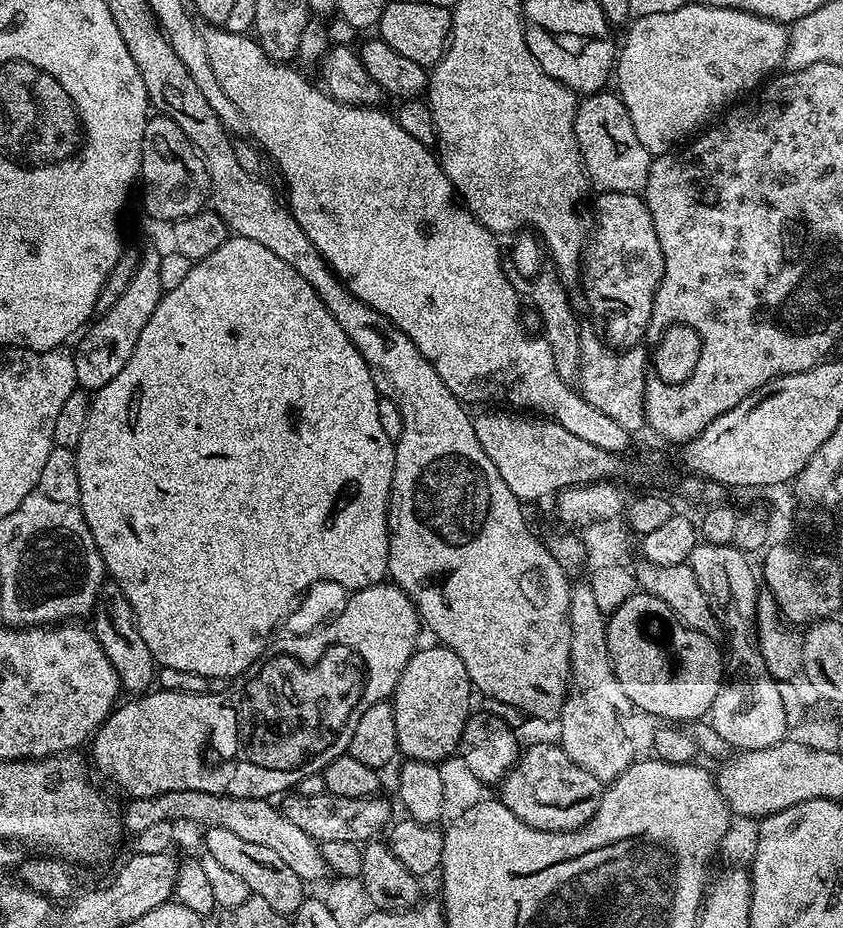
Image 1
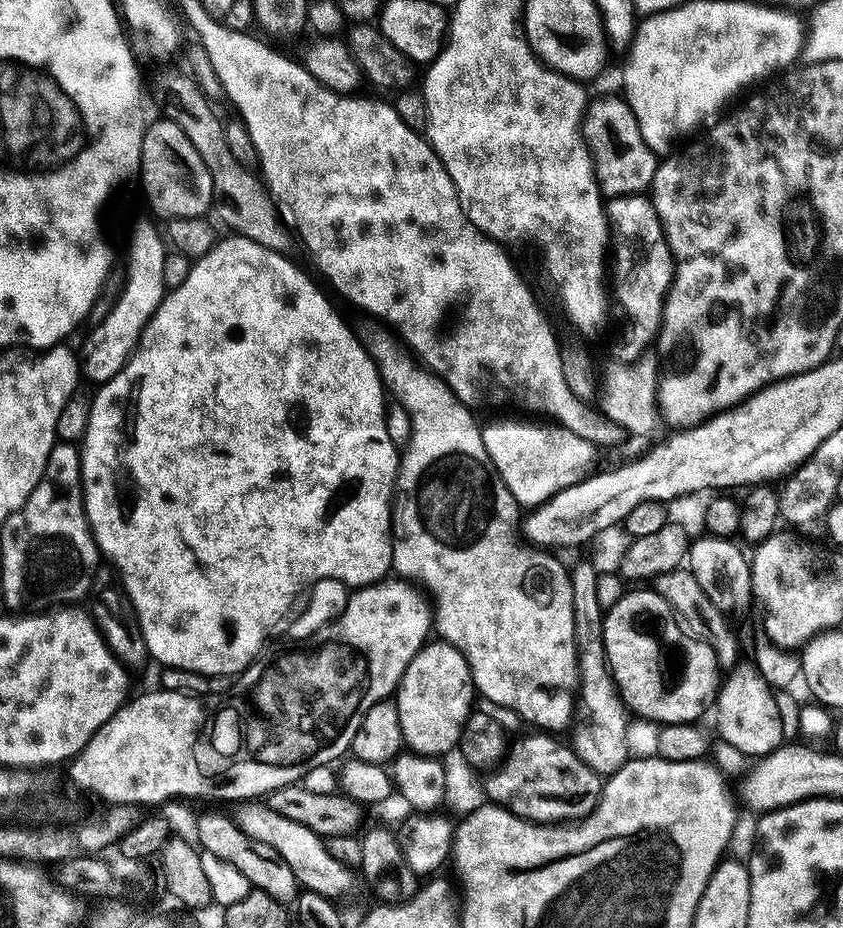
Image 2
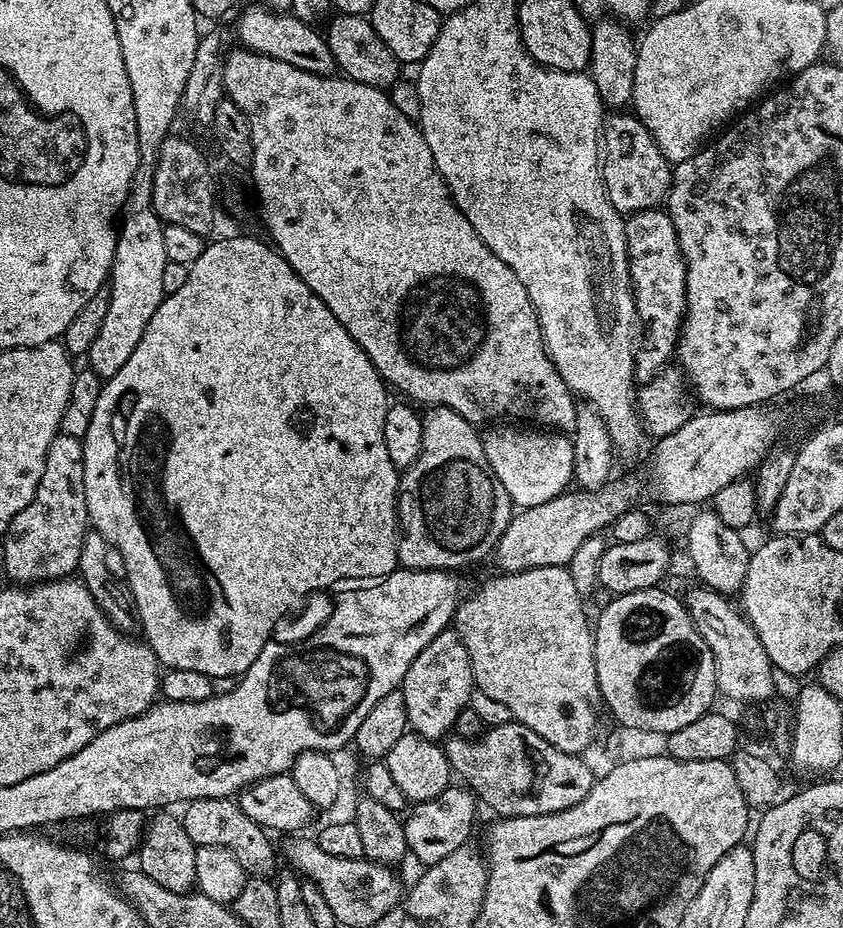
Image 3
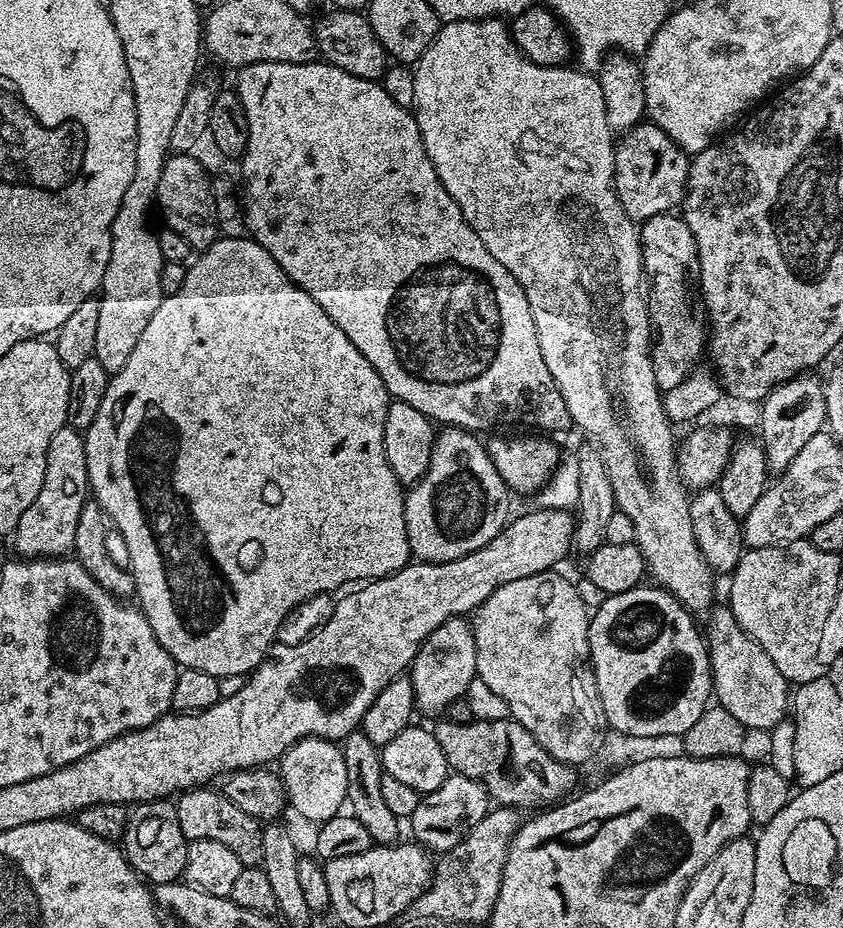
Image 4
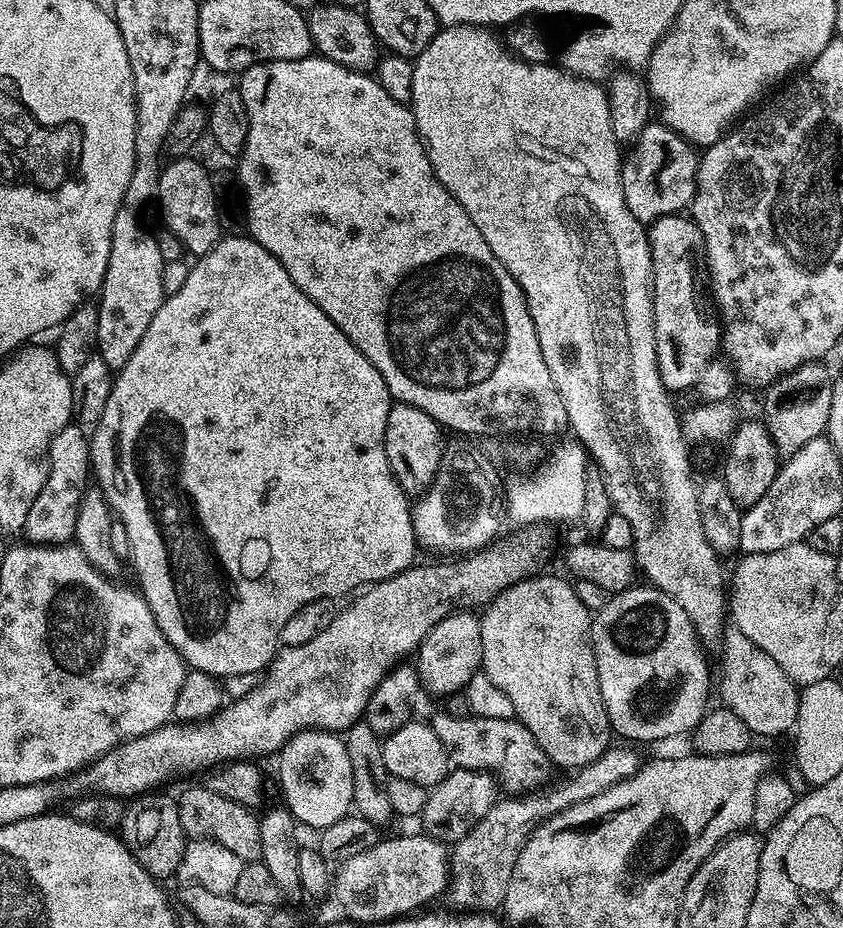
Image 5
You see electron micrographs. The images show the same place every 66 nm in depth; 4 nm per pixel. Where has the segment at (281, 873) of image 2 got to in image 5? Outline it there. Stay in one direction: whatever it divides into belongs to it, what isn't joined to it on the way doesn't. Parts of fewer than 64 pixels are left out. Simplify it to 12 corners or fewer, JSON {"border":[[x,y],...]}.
{"border":[[188,788],[176,800],[188,838],[217,840],[259,861],[257,813],[214,790]]}

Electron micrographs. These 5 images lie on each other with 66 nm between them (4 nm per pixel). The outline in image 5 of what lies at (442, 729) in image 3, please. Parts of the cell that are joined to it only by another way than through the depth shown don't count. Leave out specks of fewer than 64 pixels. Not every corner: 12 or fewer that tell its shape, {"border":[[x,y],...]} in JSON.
{"border":[[457,610],[426,634],[414,660],[441,698],[481,671],[480,616]]}

